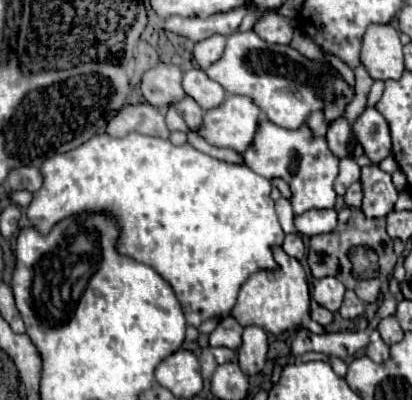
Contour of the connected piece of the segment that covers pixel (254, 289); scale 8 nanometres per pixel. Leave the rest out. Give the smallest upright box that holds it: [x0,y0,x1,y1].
[232,247,326,335]

